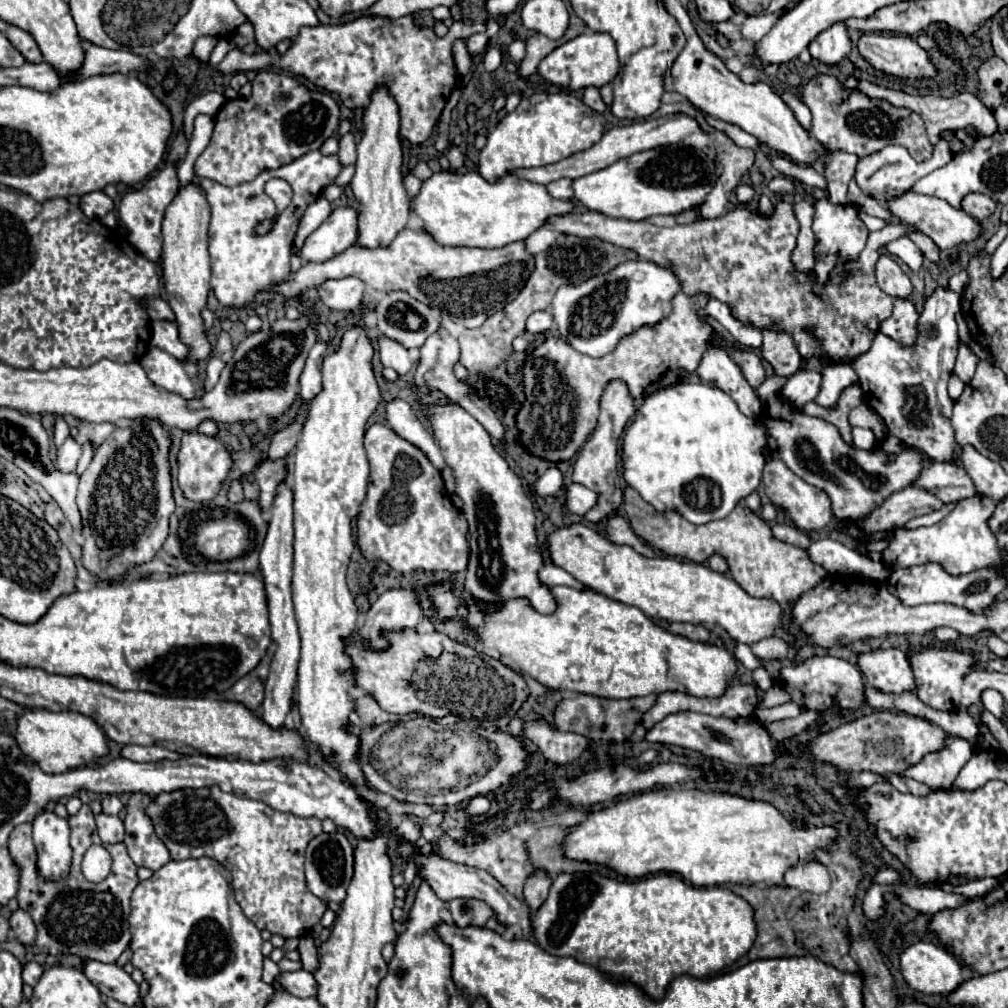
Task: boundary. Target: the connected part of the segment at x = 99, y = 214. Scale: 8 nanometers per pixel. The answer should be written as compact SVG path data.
M89 192L89 194L81 196L79 206L85 212L85 216L89 216L89 218L103 218L107 212L111 212L115 208L113 200L105 192Z

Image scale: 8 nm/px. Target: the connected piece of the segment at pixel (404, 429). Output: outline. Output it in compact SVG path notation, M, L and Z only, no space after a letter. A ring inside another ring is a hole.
M393 400L387 404L387 422L391 424L391 428L405 440L409 440L411 444L419 446L427 458L439 468L443 470L445 460L443 454L439 450L439 446L435 444L435 440L431 438L431 434L423 428L423 424L417 420L415 412L411 410L411 406L403 400Z

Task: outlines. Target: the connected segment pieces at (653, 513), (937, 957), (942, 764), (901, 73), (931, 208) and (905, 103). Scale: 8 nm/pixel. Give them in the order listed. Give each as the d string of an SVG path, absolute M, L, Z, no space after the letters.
M625 486L623 490L623 510L627 512L629 524L637 536L641 536L649 546L671 554L679 558L687 558L691 562L707 562L713 554L719 554L727 560L733 580L755 598L771 598L779 602L782 619L785 618L787 608L791 602L797 602L803 592L809 592L827 576L827 570L819 564L815 564L809 558L809 552L803 548L797 548L793 544L785 544L777 540L765 520L761 520L755 512L749 512L741 506L737 506L727 518L715 520L703 526L695 526L687 522L679 512L657 512L651 504L647 504L639 492L635 492L631 486Z
M931 942L909 946L901 954L901 970L907 984L925 994L949 994L963 982L955 956Z
M949 736L945 750L927 754L917 766L905 770L903 776L915 778L931 786L933 790L951 788L957 772L963 768L963 764L967 764L969 758L971 758L971 744L963 738Z
M867 32L857 42L859 54L879 72L887 76L897 78L909 78L909 80L923 80L923 78L935 78L939 74L937 66L933 64L927 50L923 50L915 38L907 34L891 34L891 32Z
M913 190L903 192L903 196L897 196L895 200L887 200L887 208L893 212L893 216L897 216L901 222L915 226L919 232L927 234L941 250L945 248L953 248L961 242L971 242L973 238L979 236L981 232L981 224L975 222L969 214L965 214L963 210L955 210L951 208L945 200L933 198L933 196L925 196L925 194L917 194Z
M867 80L859 82L859 92L863 92L867 98L877 98L877 100L887 100L889 104L897 106L897 108L911 108L913 112L917 112L923 122L925 122L925 128L929 130L927 136L931 140L931 144L937 144L941 140L941 134L951 130L965 130L965 128L971 128L971 136L975 140L979 138L985 138L985 136L993 136L997 132L997 122L995 122L995 116L991 110L987 110L981 100L973 94L959 94L955 98L941 98L941 96L909 96L905 92L897 92L897 90L889 90L889 88L881 88L881 86L875 86Z

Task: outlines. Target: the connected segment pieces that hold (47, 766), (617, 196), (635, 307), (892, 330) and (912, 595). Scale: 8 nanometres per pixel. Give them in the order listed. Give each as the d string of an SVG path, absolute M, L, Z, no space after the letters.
M45 708L25 710L17 718L15 740L17 740L19 750L25 756L29 756L35 764L39 764L43 772L51 772L51 774L85 766L91 760L101 758L109 752L105 732L89 716L71 712L71 710L63 710L63 712L51 712Z
M675 144L637 152L605 170L577 178L573 182L573 190L575 200L589 210L613 218L645 220L649 216L675 216L703 204L717 178L719 168L715 166L715 158L709 156L709 152Z
M629 260L603 276L591 276L591 280L583 284L565 284L559 288L551 304L551 314L563 340L581 354L601 358L609 354L625 334L635 332L643 324L657 324L667 314L669 302L679 290L681 284L669 268L647 260Z
M895 300L895 308L893 308L891 318L883 320L879 330L885 336L891 336L893 340L899 340L899 344L911 346L919 338L917 320L919 320L919 312L911 304L911 300Z
M921 564L893 570L887 580L887 588L907 606L945 602L945 604L959 604L969 612L985 612L995 602L995 596L1005 588L1005 580L993 570L975 570L965 576L949 576L947 572L943 572L939 564Z

